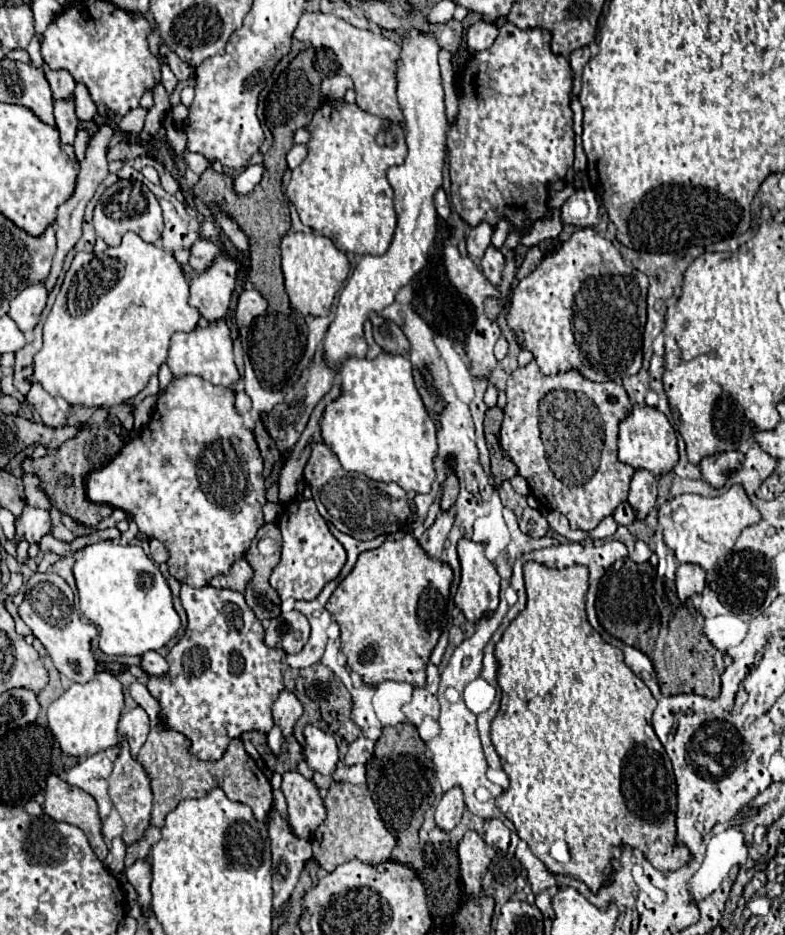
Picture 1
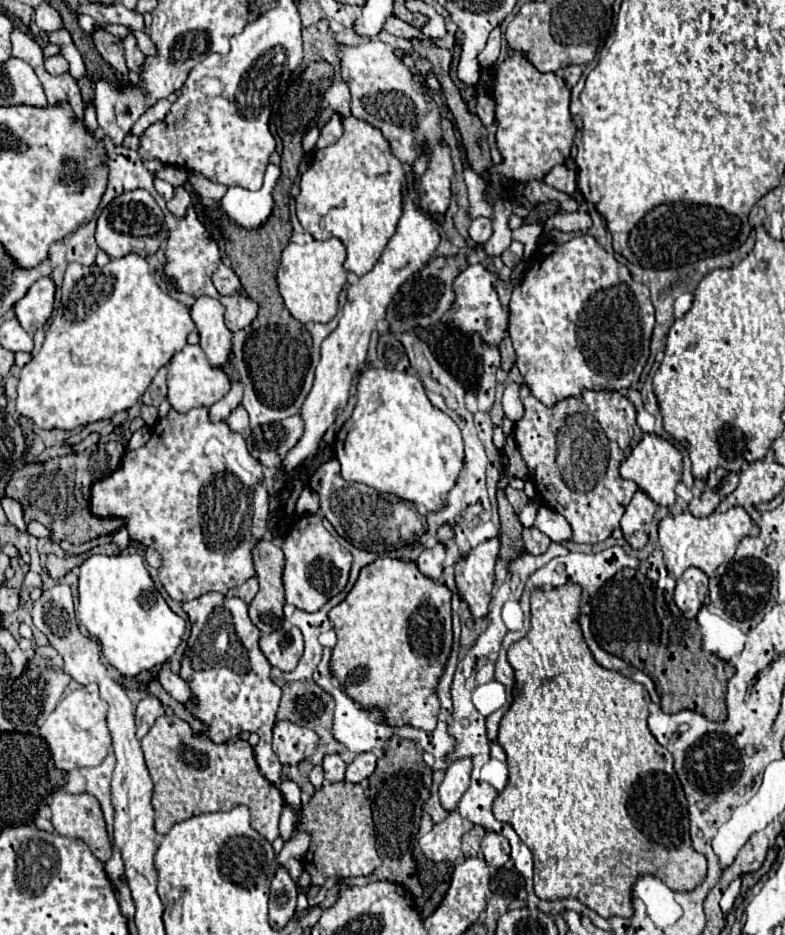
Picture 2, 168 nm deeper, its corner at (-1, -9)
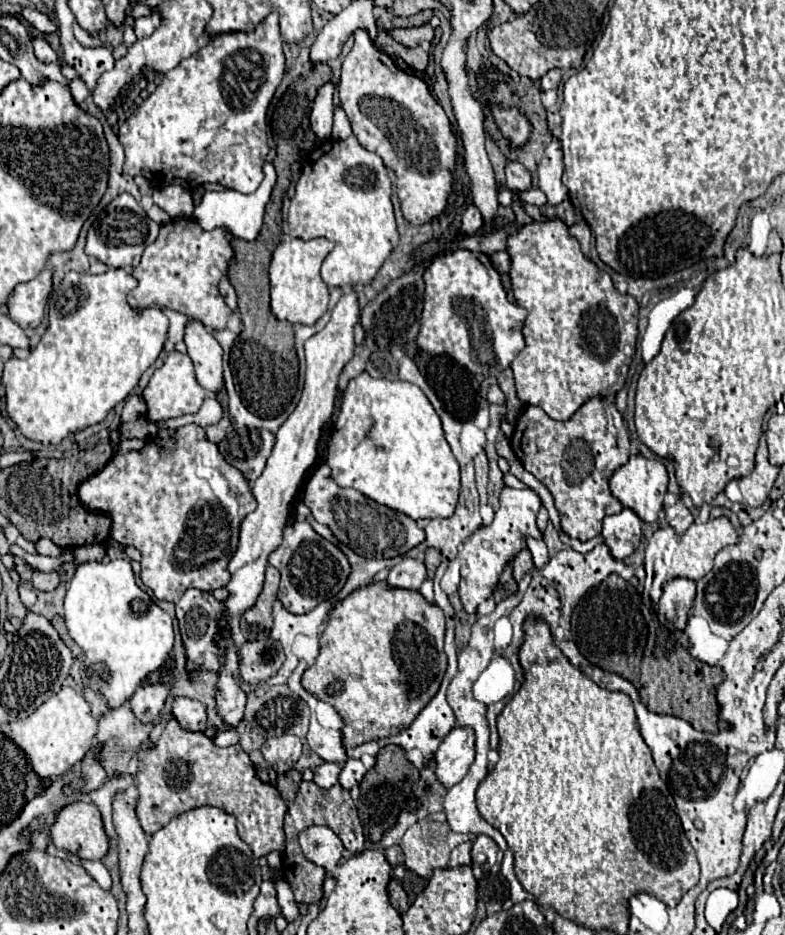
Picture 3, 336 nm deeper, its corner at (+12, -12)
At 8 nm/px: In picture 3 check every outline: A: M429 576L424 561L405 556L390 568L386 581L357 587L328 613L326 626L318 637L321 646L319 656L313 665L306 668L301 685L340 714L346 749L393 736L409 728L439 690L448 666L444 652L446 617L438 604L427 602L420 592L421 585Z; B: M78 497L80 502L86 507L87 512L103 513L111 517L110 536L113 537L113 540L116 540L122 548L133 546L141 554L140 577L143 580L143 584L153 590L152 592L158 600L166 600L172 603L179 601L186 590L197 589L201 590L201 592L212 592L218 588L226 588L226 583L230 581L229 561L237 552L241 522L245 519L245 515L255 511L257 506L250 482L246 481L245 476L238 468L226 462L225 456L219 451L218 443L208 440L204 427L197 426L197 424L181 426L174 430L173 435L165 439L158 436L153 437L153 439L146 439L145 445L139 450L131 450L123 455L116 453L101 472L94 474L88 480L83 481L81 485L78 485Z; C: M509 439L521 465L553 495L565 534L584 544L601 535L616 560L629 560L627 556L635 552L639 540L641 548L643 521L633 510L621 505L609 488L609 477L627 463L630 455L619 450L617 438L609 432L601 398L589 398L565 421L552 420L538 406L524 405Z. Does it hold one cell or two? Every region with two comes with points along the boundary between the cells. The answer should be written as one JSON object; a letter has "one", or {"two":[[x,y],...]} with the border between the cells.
{"A":{"two":[[386,581],[392,587],[416,589],[419,591]]},"B":"one","C":{"two":[[623,506],[617,513],[608,515],[602,521],[600,534]]}}

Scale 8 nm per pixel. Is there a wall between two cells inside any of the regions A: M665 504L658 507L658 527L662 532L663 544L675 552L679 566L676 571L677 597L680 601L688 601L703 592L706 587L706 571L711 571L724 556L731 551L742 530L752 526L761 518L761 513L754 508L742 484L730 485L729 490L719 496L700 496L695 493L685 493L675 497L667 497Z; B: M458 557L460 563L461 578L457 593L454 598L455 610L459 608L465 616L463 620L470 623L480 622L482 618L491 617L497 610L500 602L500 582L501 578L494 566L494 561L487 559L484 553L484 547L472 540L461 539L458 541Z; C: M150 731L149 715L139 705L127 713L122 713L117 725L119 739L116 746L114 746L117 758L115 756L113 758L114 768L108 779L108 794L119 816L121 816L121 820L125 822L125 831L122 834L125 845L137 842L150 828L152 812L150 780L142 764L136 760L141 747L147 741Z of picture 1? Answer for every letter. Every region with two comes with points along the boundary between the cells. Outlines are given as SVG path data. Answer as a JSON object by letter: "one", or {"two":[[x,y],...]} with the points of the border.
{"A":{"two":[[679,563],[696,563],[705,571]]},"B":"one","C":{"two":[[118,752],[125,743],[128,746],[129,753],[135,759]]}}

